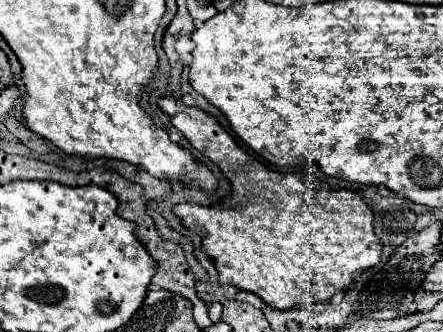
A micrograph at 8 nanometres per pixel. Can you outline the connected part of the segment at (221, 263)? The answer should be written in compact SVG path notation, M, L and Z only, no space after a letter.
M172 96L160 98L158 106L162 112L170 116L170 122L180 132L184 132L192 148L196 148L208 160L212 160L230 182L230 194L222 198L222 204L218 204L218 212L216 212L216 206L202 206L202 204L192 204L192 202L176 204L172 208L172 212L180 218L180 222L188 230L200 234L202 250L214 262L218 270L218 280L222 284L232 284L240 290L254 292L272 308L292 310L300 304L328 302L334 294L348 290L356 274L380 262L382 246L378 244L378 238L372 230L374 214L358 192L324 190L320 186L300 180L300 176L296 174L270 172L268 168L264 168L260 160L256 160L246 150L242 150L212 114L196 106L186 106L182 100L172 98Z

